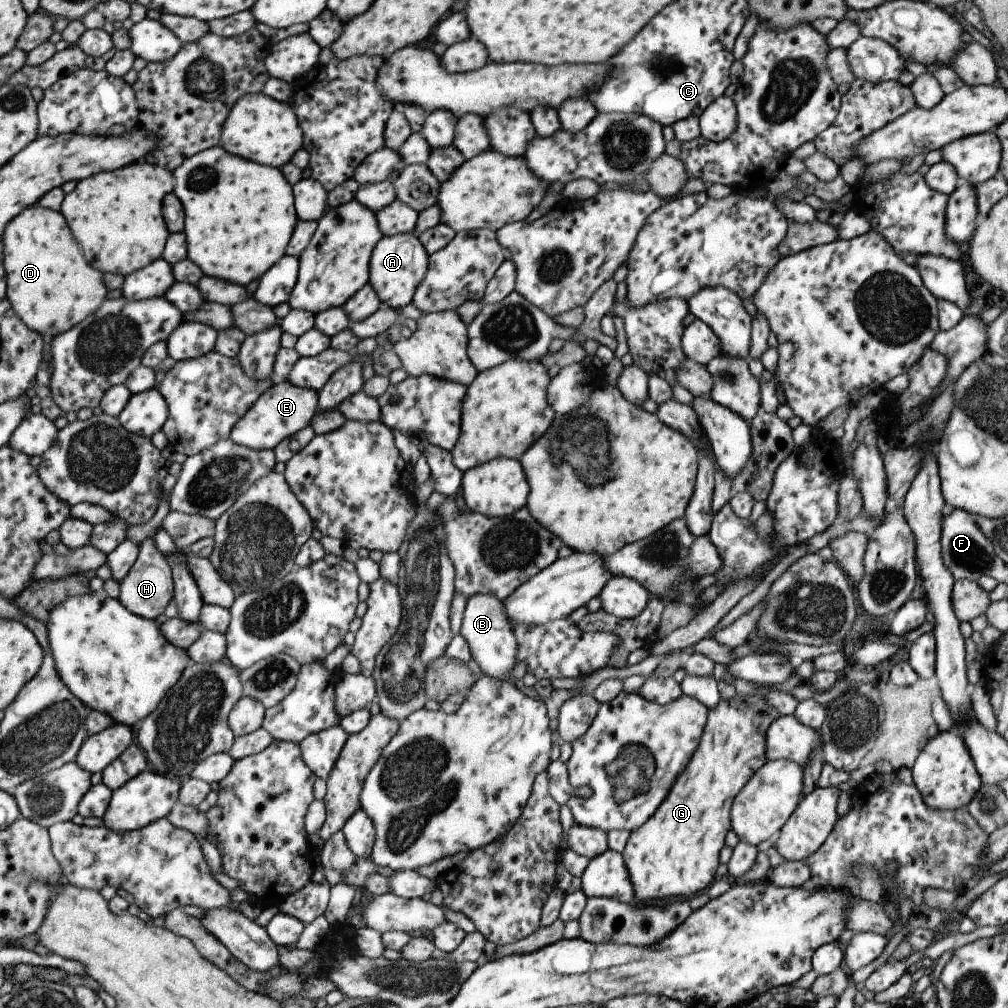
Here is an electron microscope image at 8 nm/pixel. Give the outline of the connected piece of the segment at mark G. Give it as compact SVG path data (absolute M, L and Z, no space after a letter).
M756 693L723 699L708 709L706 721L694 753L684 769L676 776L667 796L655 812L641 826L630 831L621 852L634 890L634 904L647 904L656 898L687 898L706 890L714 881L718 864L718 852L723 848L724 838L730 829L730 806L739 789L766 761L765 733L769 725L780 716L778 710Z

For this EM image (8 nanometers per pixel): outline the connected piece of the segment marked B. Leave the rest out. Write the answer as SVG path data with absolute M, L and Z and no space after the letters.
M474 594L466 600L466 604L462 614L462 621L458 633L465 639L468 644L470 658L472 658L479 666L484 675L490 676L497 681L511 681L507 677L509 671L513 668L516 662L517 644L514 639L512 630L513 622L506 616L504 604L493 595L490 594Z

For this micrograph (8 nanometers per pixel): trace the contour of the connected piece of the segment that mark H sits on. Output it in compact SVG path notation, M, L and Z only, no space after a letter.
M153 539L138 544L138 555L129 572L119 581L118 601L129 611L141 618L153 619L163 613L169 604L174 589L170 568L165 556L157 550Z

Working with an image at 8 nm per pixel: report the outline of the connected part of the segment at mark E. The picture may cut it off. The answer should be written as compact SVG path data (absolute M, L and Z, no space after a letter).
M287 379L271 386L257 397L257 400L247 409L230 430L229 439L238 445L253 450L273 449L283 438L299 432L310 424L317 412L318 393L313 389L299 388Z

